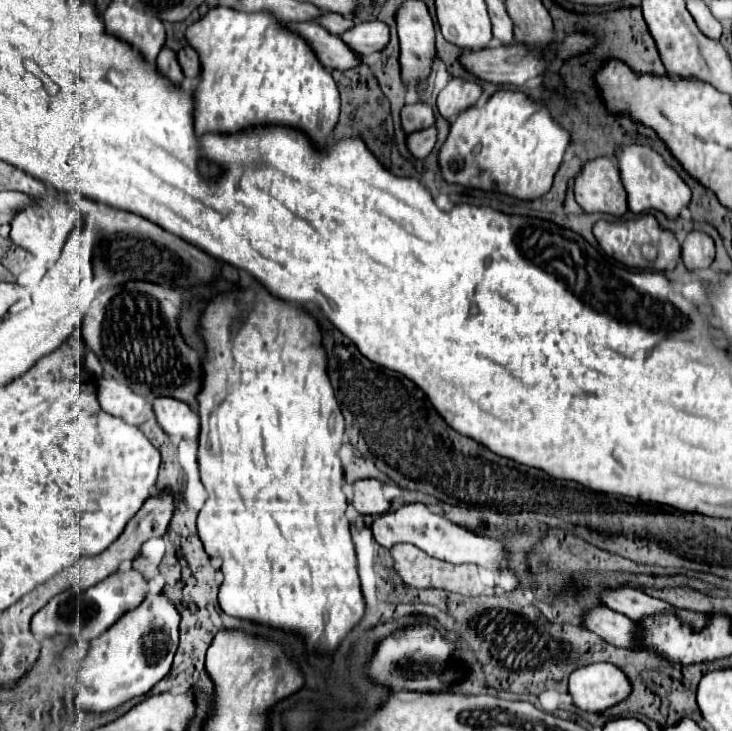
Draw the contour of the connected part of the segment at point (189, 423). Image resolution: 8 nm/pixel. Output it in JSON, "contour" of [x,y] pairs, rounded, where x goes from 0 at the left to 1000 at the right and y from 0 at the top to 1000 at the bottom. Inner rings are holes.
{"contour":[[[213,544],[210,564],[213,564],[216,580],[232,599],[240,599],[240,602],[257,599],[265,605],[270,602],[273,572],[251,550],[238,550],[238,544]]]}

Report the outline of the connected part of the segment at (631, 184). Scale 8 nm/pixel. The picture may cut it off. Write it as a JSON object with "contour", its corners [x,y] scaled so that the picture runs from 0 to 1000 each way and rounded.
{"contour":[[[877,197],[847,200],[842,202],[842,219],[844,219],[850,252],[858,265],[858,285],[866,293],[880,293],[885,287],[904,287],[913,298],[923,298],[932,290],[932,285],[940,282],[945,268],[943,257],[926,241],[926,235],[907,222],[907,216],[893,202]]]}

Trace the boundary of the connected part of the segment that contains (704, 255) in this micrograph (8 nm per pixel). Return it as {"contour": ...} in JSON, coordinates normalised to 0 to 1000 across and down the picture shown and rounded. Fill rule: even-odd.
{"contour":[[[945,315],[932,334],[932,353],[943,369],[967,367],[975,356],[975,328],[956,315]]]}

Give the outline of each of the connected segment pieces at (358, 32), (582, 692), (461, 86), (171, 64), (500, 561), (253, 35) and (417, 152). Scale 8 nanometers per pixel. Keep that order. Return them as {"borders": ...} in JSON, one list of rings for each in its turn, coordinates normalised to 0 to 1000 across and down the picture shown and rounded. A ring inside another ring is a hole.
{"borders":[[[[508,27],[508,30],[495,30],[489,36],[484,36],[484,41],[475,41],[473,47],[467,47],[467,55],[486,68],[495,79],[500,79],[503,74],[519,71],[522,66],[527,66],[527,60],[533,57],[533,38],[530,33],[519,30],[519,27]]],[[[803,908],[779,922],[776,944],[787,969],[825,974],[861,949],[861,936],[839,908]]],[[[615,107],[609,120],[598,129],[598,150],[607,161],[620,161],[642,142],[648,145],[656,131],[658,131],[656,115],[634,107]]],[[[224,63],[216,74],[216,93],[230,104],[230,107],[238,107],[238,112],[249,112],[251,109],[251,101],[249,101],[249,93],[243,88],[243,77],[238,68],[232,68],[230,63]]],[[[563,687],[563,689],[549,689],[544,698],[538,700],[525,700],[519,706],[511,709],[508,714],[508,728],[516,744],[533,750],[544,741],[560,741],[566,747],[571,747],[574,752],[579,752],[582,758],[598,763],[598,766],[609,766],[617,772],[634,772],[634,769],[648,769],[653,774],[658,774],[661,780],[667,780],[675,791],[675,802],[691,804],[691,807],[705,807],[710,804],[710,793],[702,777],[697,777],[697,752],[694,744],[686,736],[672,736],[672,733],[661,733],[653,728],[645,728],[637,720],[628,720],[617,711],[612,711],[609,706],[601,703],[590,703],[585,695],[579,695],[577,687]]],[[[295,8],[290,14],[284,14],[284,19],[279,25],[273,25],[268,33],[262,33],[257,41],[254,41],[254,52],[260,57],[260,63],[270,71],[273,77],[273,88],[276,88],[276,104],[273,104],[273,115],[268,118],[265,123],[265,137],[268,137],[268,150],[265,150],[265,159],[268,159],[268,181],[270,183],[279,183],[279,181],[325,181],[336,172],[347,172],[347,170],[393,170],[393,172],[402,172],[402,175],[410,175],[415,178],[418,183],[423,181],[423,189],[434,197],[434,200],[443,200],[462,167],[462,156],[464,156],[464,131],[462,131],[462,120],[459,120],[459,112],[454,107],[451,98],[445,98],[445,93],[434,85],[434,79],[429,77],[429,68],[421,63],[421,57],[404,47],[402,41],[396,41],[388,30],[383,30],[372,16],[331,16],[331,14],[322,14],[317,8]]],[[[587,172],[582,178],[571,178],[557,183],[557,205],[563,208],[563,213],[568,216],[582,216],[593,200],[596,200],[596,189],[598,189],[598,178],[596,172]]]]}

